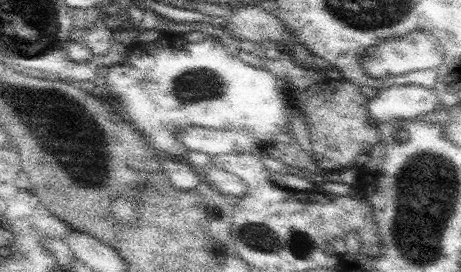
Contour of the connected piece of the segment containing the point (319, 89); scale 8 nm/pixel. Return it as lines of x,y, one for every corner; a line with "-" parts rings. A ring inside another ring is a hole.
328,78
299,92
299,104
309,127
309,139
318,167
326,171
346,170
356,166
356,157
364,155
378,143
378,122
370,115
369,99
359,87
345,78

